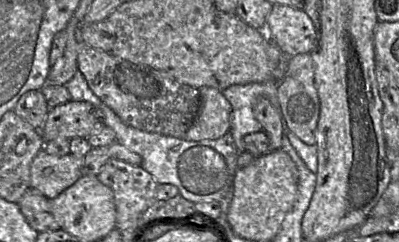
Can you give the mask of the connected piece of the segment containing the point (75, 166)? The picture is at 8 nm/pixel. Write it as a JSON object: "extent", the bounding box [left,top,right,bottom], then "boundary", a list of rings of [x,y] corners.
{"extent":[30,138,92,199],"boundary":[[[86,138],[70,141],[70,154],[58,156],[40,151],[30,166],[30,187],[48,199],[57,197],[81,176],[82,160],[92,149]]]}

